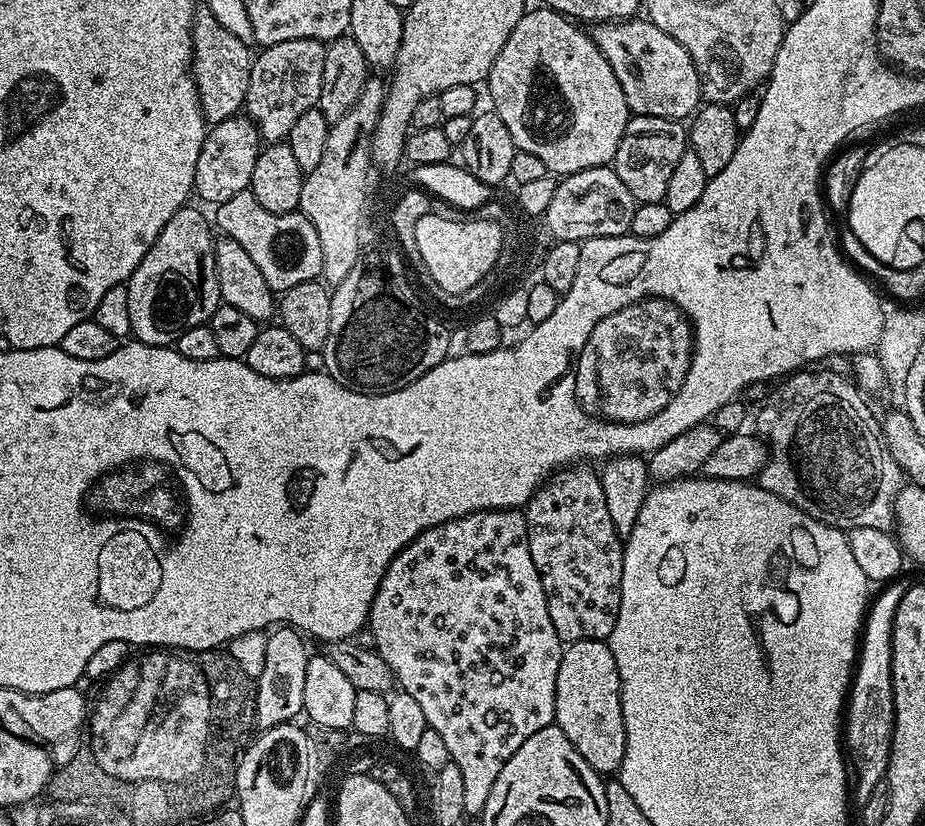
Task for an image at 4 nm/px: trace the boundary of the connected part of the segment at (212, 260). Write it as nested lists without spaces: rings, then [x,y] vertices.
[[[185,206],[162,226],[162,234],[154,238],[154,246],[146,250],[146,258],[138,262],[134,274],[126,287],[130,294],[130,326],[131,335],[142,344],[175,345],[176,340],[190,326],[207,324],[214,310],[222,303],[218,286],[218,270],[216,269],[216,246],[214,243],[213,225],[193,206]]]

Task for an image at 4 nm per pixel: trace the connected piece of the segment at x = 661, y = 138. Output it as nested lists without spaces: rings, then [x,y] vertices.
[[[632,116],[623,132],[612,166],[622,178],[626,190],[634,194],[637,204],[663,202],[670,187],[670,177],[687,150],[687,129],[683,123],[653,116]]]

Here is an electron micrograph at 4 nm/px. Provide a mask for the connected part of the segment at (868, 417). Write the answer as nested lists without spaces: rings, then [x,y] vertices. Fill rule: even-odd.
[[[801,370],[791,373],[787,378],[781,379],[775,385],[777,388],[769,394],[768,401],[764,404],[764,409],[757,416],[755,413],[754,422],[756,418],[757,428],[755,428],[755,431],[766,441],[768,449],[768,461],[764,469],[760,471],[758,483],[761,488],[770,490],[770,494],[778,494],[778,498],[782,498],[786,502],[798,506],[798,510],[810,514],[810,518],[814,518],[823,524],[829,524],[833,530],[871,526],[873,530],[892,532],[896,522],[896,495],[900,493],[902,487],[902,473],[898,462],[894,462],[894,458],[890,458],[890,450],[884,441],[884,429],[881,421],[878,419],[878,416],[875,416],[868,409],[868,404],[864,401],[866,399],[865,393],[845,373],[829,372],[827,370],[821,370],[821,372],[812,371],[816,370]]]

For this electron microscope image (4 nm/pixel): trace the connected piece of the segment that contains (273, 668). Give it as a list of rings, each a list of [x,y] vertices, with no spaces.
[[[276,626],[266,635],[266,662],[262,662],[262,674],[255,677],[256,708],[254,704],[254,724],[257,729],[273,728],[279,724],[287,724],[296,715],[299,717],[304,711],[306,698],[306,662],[310,655],[309,641],[295,628]]]

